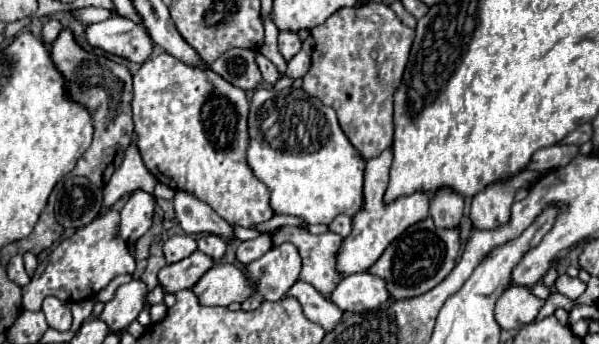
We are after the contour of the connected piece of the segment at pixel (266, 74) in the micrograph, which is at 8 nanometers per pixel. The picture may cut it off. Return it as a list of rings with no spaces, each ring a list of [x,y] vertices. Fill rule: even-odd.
[[[255,51],[255,61],[257,61],[257,67],[261,69],[261,75],[263,75],[263,79],[267,81],[267,83],[277,83],[277,79],[281,77],[279,75],[279,71],[277,71],[277,67],[265,57],[265,55],[261,55],[261,53],[257,53]]]

